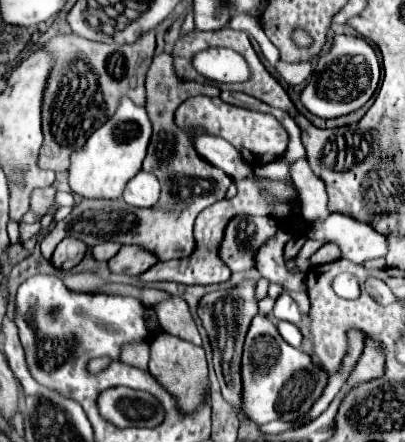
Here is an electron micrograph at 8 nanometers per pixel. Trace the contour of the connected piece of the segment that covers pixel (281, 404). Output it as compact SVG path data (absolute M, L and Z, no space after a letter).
M263 313L255 315L245 339L245 349L243 349L243 367L241 367L243 369L243 401L245 401L243 409L247 417L251 417L255 423L269 423L273 419L283 419L283 421L299 419L321 397L329 381L327 369L319 361L315 363L313 357L307 355L305 351L295 349L287 341L283 341L283 337L277 331L277 325L271 319L273 319L271 315L263 315Z

